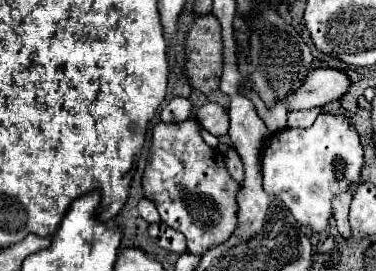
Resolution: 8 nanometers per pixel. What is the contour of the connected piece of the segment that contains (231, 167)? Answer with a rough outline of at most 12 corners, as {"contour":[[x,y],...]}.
{"contour":[[232,147],[224,151],[228,173],[240,183],[244,169]]}

